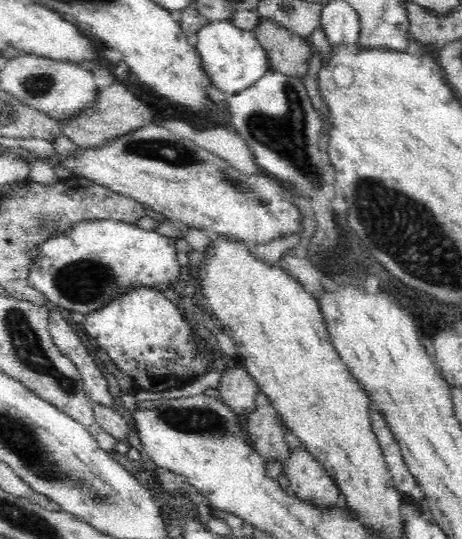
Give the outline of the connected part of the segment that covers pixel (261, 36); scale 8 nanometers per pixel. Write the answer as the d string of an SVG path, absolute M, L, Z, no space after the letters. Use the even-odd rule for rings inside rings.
M260 18L254 36L267 52L271 68L284 75L303 78L308 72L312 57L309 39L295 35L268 18Z

